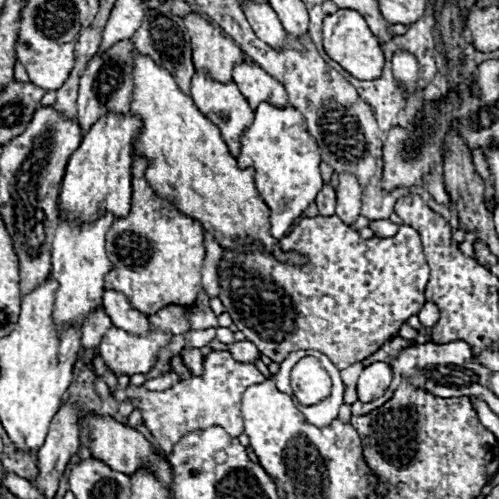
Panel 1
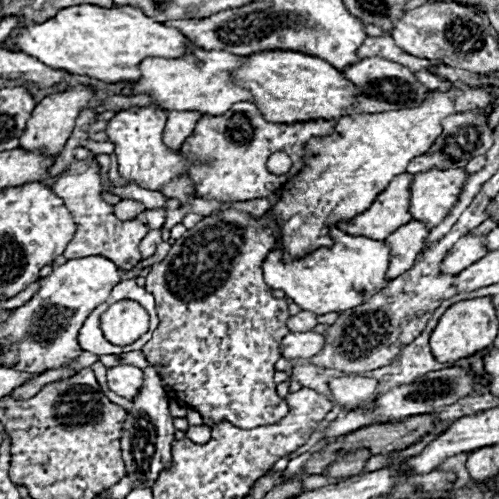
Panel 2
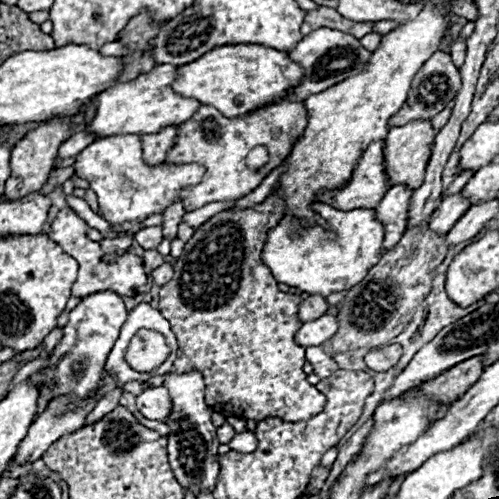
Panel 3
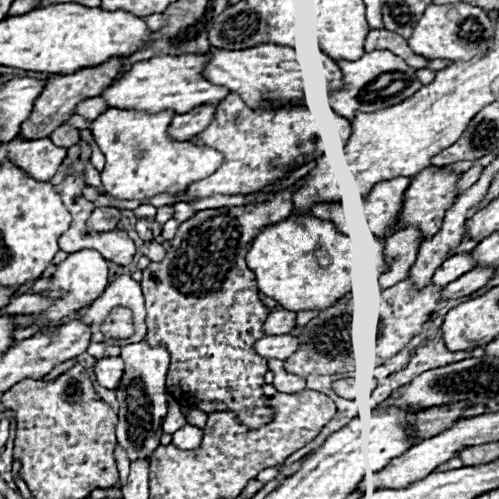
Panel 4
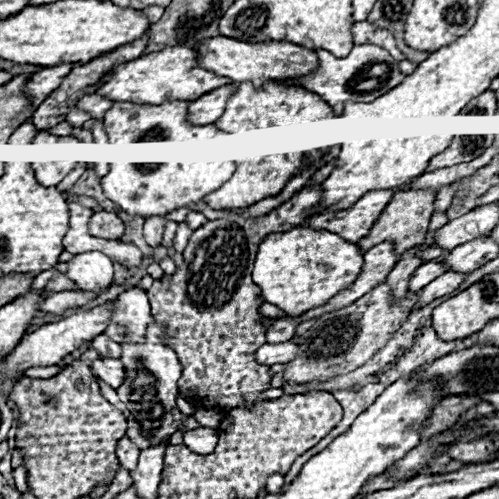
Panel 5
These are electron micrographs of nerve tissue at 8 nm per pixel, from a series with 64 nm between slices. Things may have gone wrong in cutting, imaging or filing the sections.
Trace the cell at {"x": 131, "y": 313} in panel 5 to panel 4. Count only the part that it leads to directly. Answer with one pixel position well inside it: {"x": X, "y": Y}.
{"x": 126, "y": 293}

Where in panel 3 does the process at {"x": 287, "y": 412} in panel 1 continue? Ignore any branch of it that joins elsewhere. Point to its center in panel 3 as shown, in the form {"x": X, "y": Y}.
{"x": 93, "y": 328}

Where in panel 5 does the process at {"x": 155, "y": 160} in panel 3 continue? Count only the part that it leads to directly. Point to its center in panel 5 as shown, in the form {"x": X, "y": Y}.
{"x": 207, "y": 110}

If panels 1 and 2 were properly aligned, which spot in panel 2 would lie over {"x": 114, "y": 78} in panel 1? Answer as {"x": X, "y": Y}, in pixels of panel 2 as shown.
{"x": 408, "y": 99}

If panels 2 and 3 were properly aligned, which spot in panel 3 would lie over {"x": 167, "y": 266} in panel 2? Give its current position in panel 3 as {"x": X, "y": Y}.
{"x": 174, "y": 286}

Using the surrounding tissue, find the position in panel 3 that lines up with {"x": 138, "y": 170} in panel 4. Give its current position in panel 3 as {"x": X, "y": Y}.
{"x": 131, "y": 196}

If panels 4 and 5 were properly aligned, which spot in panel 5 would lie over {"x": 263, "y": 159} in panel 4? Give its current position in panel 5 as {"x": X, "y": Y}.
{"x": 269, "y": 173}

